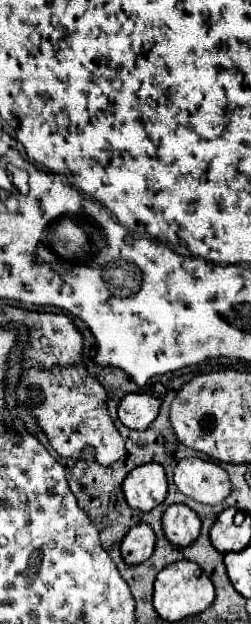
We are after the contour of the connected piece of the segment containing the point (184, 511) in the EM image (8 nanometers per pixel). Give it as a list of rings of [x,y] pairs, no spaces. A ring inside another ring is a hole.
[[[173,504],[163,514],[163,530],[169,542],[189,546],[201,534],[201,518],[189,506]]]

